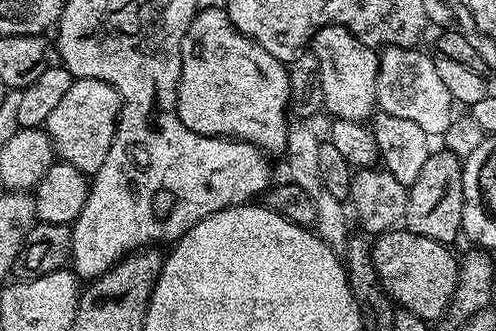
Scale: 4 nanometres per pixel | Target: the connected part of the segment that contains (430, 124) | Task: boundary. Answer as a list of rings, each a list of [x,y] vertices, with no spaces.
[[[388,47],[379,54],[380,66],[376,79],[376,104],[379,112],[389,113],[418,123],[432,139],[439,138],[452,125],[454,102],[446,83],[438,76],[436,62],[430,56],[419,53],[419,48]]]

